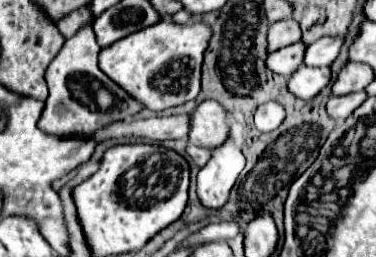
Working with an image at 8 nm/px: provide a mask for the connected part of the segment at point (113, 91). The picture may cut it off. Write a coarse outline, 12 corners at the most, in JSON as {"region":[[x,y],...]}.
{"region":[[93,27],[49,63],[39,127],[89,137],[145,107],[97,65]]}

